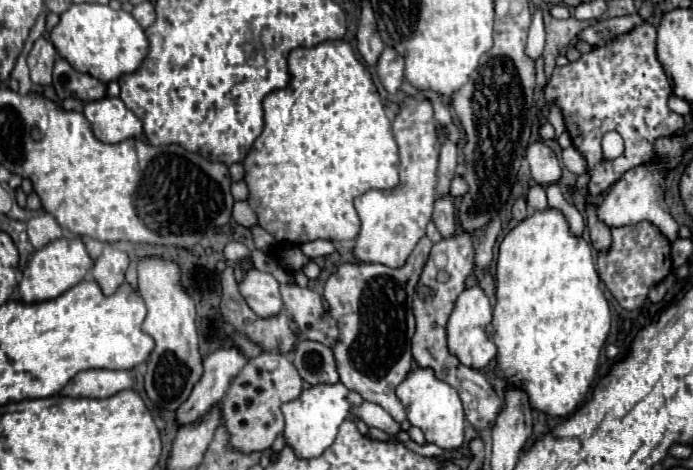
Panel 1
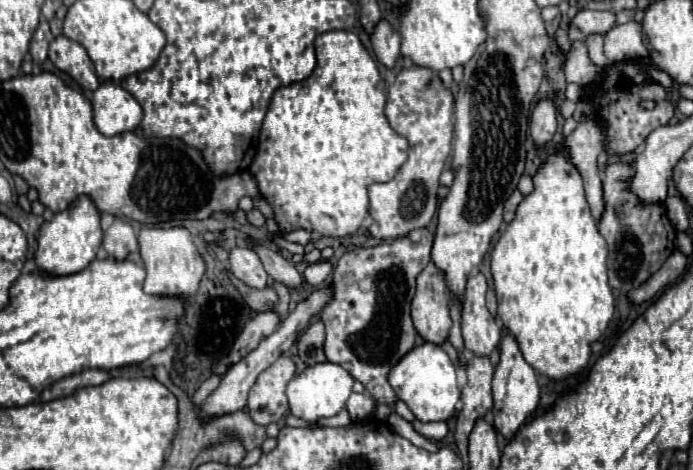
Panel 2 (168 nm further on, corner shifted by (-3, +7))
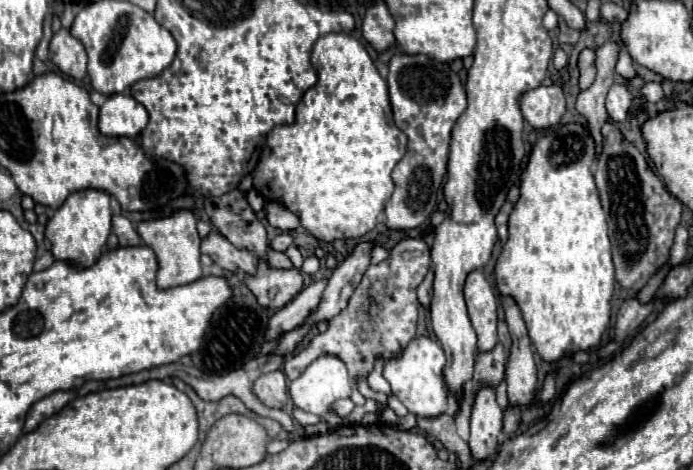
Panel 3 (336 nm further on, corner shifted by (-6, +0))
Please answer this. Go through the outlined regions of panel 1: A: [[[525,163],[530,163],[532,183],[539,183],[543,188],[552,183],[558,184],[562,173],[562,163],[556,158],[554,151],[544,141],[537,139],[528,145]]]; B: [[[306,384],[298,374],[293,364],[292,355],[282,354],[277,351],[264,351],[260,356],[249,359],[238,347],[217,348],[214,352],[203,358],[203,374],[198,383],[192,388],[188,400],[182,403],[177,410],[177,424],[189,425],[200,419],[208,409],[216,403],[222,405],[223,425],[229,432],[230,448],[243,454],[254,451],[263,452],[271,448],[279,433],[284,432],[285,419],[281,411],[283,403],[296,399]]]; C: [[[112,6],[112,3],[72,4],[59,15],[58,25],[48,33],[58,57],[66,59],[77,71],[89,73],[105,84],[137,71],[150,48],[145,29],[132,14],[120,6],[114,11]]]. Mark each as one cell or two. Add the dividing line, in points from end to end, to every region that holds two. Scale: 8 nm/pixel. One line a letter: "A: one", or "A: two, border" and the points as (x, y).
A: one
B: two, border (249, 359), (230, 381), (221, 402)
C: one

